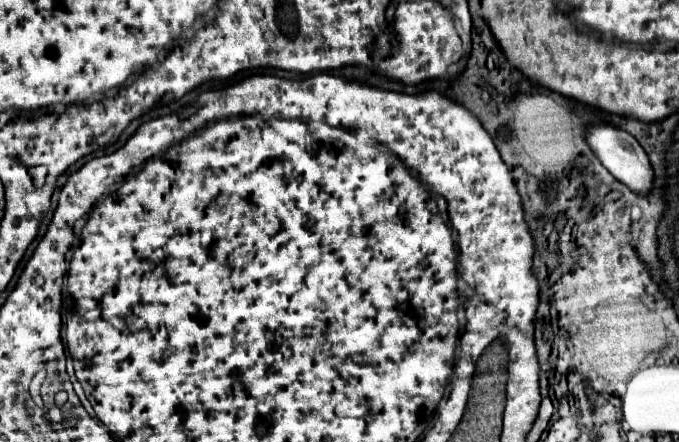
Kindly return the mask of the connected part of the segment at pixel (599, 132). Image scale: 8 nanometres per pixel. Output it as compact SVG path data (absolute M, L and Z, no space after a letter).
M601 124L601 126L589 128L589 130L587 130L587 136L589 136L587 142L589 142L589 146L593 148L595 156L601 160L601 164L603 164L619 182L623 182L629 190L633 190L633 192L639 194L639 196L647 196L647 194L651 192L653 180L655 180L653 166L651 166L647 154L645 154L645 150L639 146L639 142L637 142L631 134L627 134L627 132L619 130L619 128Z

